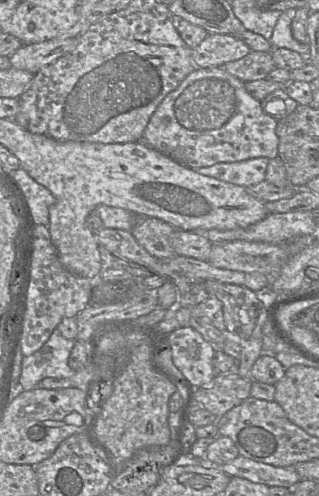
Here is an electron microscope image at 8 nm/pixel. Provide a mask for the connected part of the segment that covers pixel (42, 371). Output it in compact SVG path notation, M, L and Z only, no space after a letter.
M56 328L50 335L47 342L35 353L23 357L21 375L19 382L24 391L32 390L38 387L38 383L47 377L55 379L69 378L75 374L68 364L70 353L74 346L74 340L66 339Z

